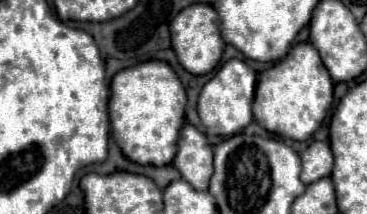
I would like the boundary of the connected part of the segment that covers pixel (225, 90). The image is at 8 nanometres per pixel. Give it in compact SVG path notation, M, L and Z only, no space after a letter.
M240 59L226 61L216 75L202 87L198 97L198 115L210 135L232 137L252 123L252 101L256 89L256 73Z

